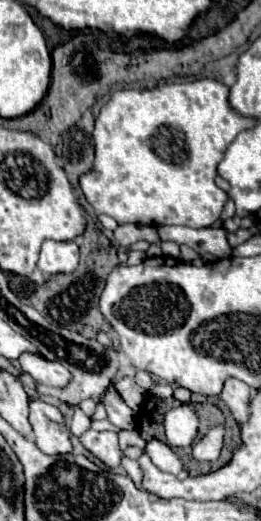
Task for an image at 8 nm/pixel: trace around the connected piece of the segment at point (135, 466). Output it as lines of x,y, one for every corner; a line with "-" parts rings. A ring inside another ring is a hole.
124,458
122,460
122,466
124,466
124,470
128,472
128,476
134,480
134,484
138,486
138,490
142,490
142,468
140,468
140,464
136,462
136,460
130,460
130,458

